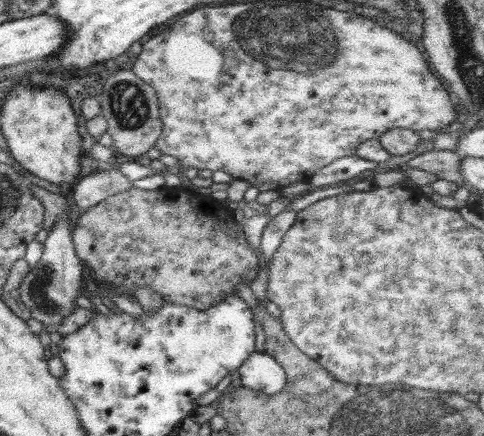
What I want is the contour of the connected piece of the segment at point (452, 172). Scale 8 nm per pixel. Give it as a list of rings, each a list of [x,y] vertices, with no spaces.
[[[433,150],[420,153],[413,157],[405,167],[421,169],[431,173],[439,180],[447,180],[468,187],[463,177],[459,175],[459,162],[462,160],[462,154],[449,150]]]

